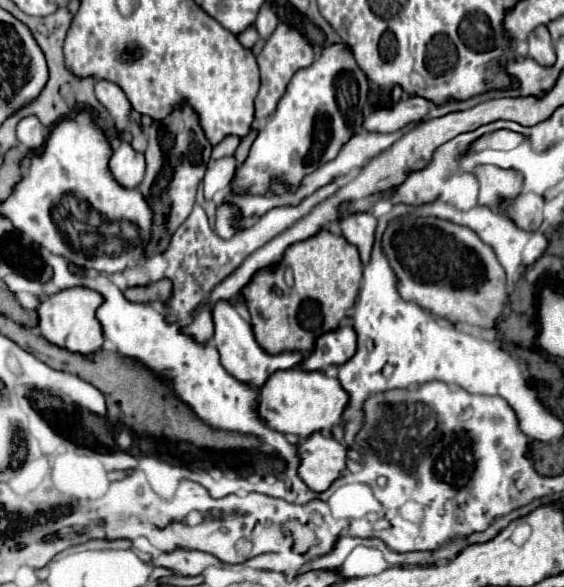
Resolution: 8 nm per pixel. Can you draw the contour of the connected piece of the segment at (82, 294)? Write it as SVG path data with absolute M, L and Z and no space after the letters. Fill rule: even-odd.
M70 287L70 289L64 289L64 291L58 291L50 297L44 297L38 305L38 329L40 329L40 335L44 339L48 339L50 343L58 345L58 347L64 347L72 353L82 353L82 355L88 355L88 353L94 353L102 347L102 327L96 319L96 309L102 301L102 295L88 289L88 287Z

